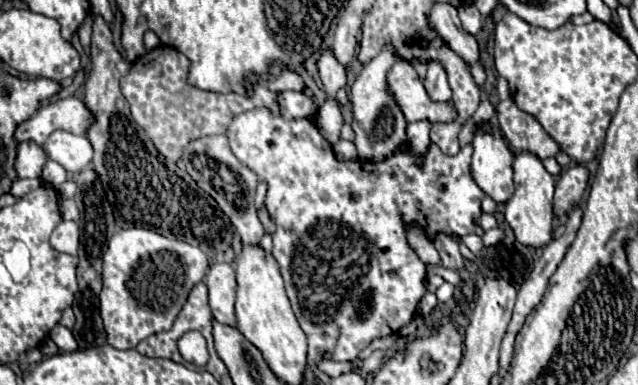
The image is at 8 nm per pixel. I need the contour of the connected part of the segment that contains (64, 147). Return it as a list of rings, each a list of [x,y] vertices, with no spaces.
[[[64,130],[52,132],[44,144],[44,150],[50,160],[62,164],[68,172],[80,172],[92,160],[92,146],[88,138]]]

